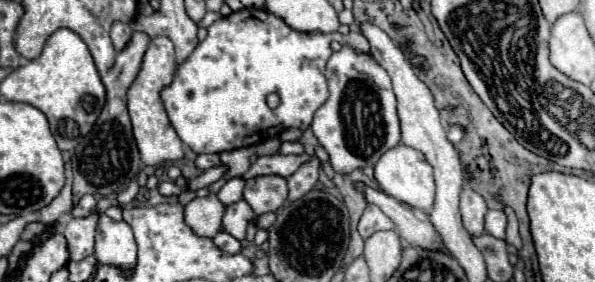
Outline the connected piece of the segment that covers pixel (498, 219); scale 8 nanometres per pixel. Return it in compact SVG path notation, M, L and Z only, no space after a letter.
M488 210L488 214L486 214L486 232L494 238L504 240L506 238L504 230L506 230L506 214L502 210Z

